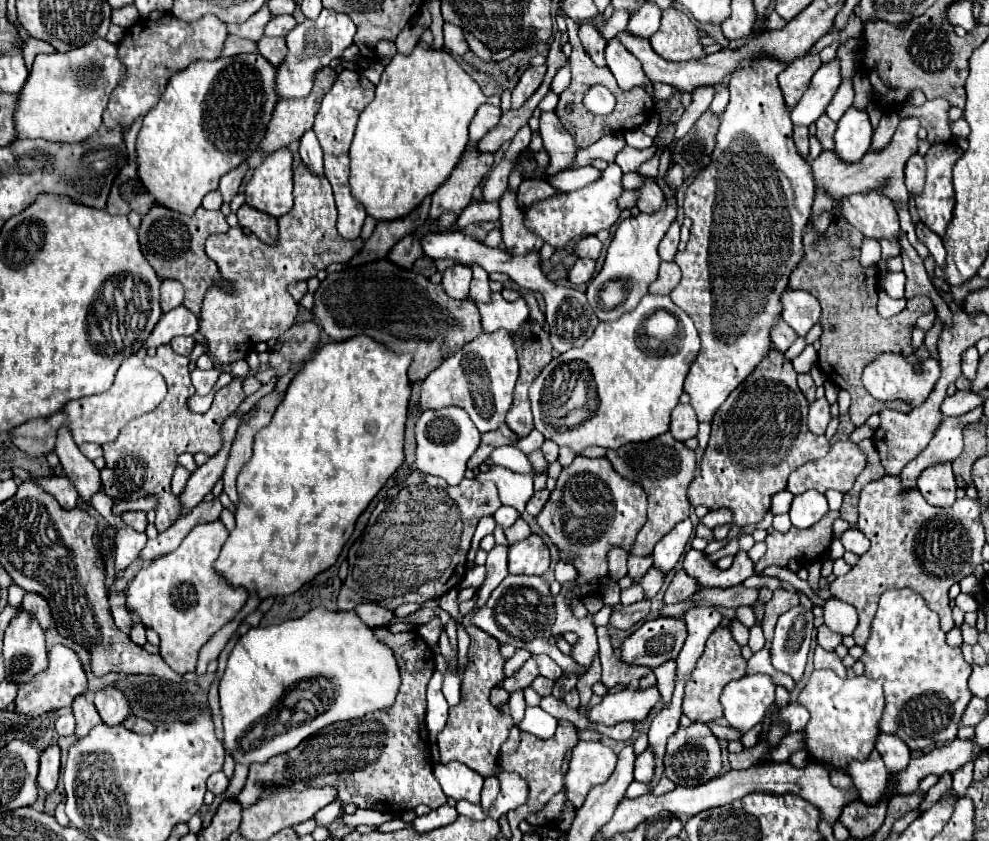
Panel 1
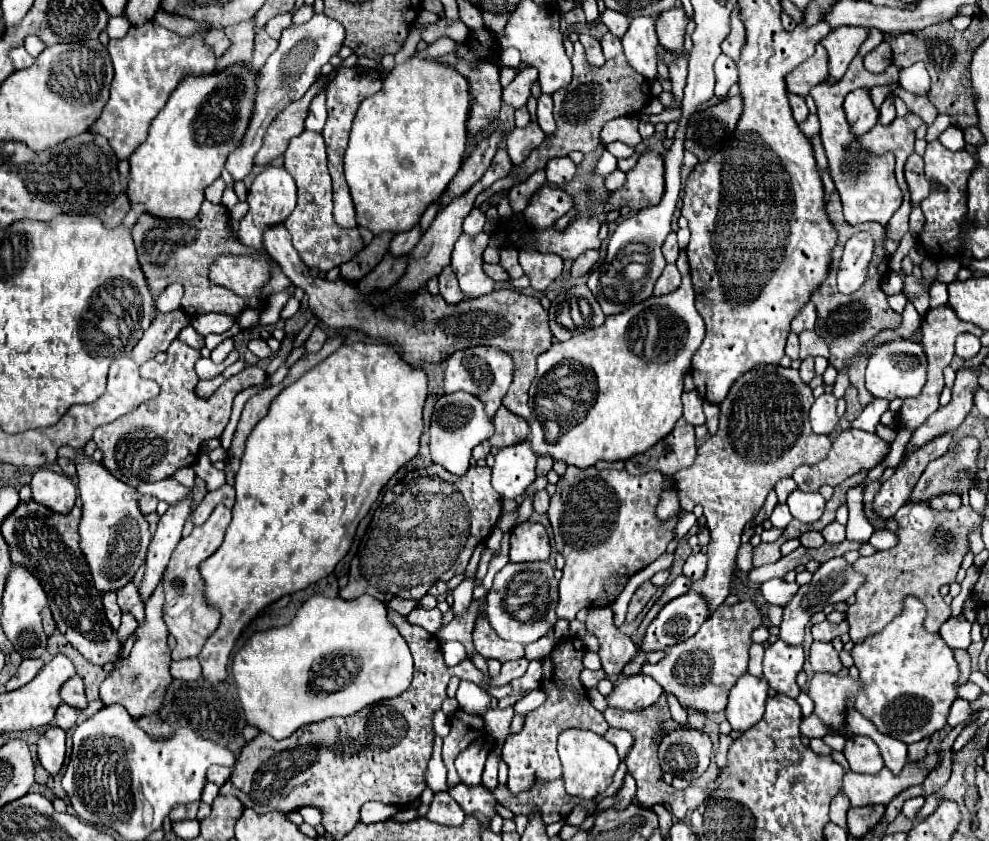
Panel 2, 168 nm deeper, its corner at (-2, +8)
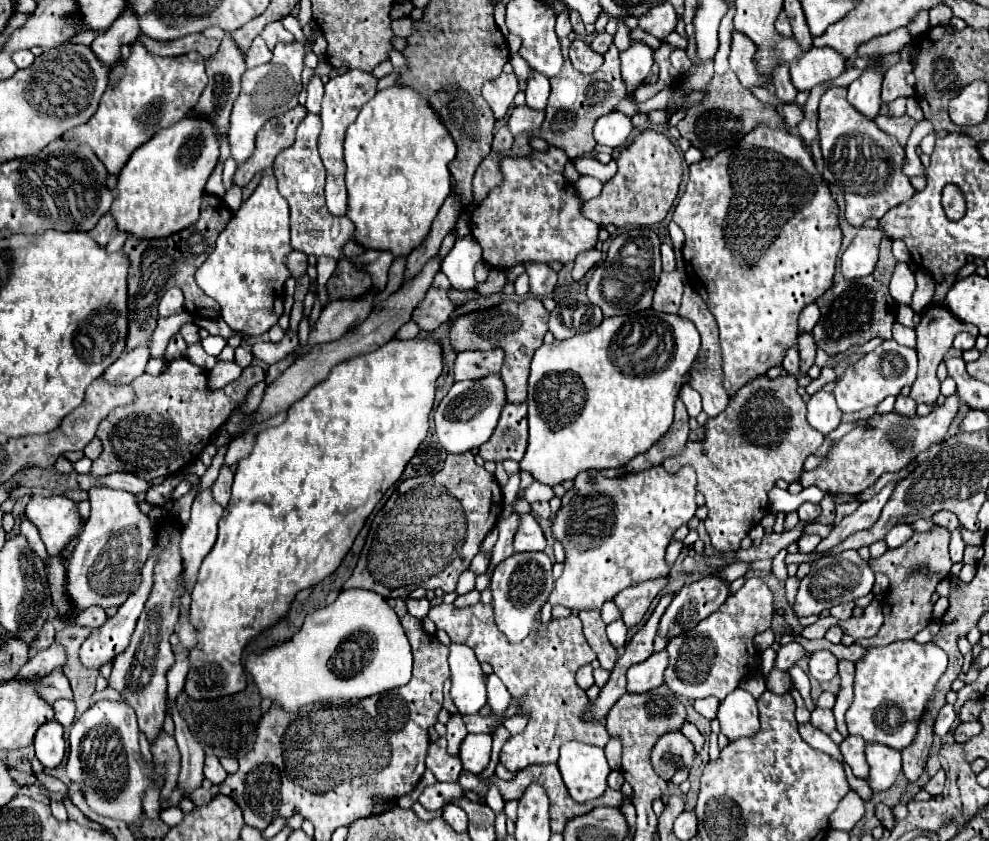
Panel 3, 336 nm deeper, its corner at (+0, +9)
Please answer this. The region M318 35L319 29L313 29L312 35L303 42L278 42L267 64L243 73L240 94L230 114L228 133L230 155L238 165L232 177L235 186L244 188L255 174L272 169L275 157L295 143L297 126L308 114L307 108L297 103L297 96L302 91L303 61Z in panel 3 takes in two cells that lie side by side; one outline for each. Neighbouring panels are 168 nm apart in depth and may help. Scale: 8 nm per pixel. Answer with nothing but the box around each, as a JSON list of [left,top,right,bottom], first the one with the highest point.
[[228,29,319,165],[232,105,307,188]]

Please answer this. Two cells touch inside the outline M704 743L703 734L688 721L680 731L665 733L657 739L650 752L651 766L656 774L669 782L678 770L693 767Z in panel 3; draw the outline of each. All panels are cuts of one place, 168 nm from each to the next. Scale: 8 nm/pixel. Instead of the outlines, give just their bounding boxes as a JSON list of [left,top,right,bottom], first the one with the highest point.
[[680,721,705,755],[650,731,695,782]]

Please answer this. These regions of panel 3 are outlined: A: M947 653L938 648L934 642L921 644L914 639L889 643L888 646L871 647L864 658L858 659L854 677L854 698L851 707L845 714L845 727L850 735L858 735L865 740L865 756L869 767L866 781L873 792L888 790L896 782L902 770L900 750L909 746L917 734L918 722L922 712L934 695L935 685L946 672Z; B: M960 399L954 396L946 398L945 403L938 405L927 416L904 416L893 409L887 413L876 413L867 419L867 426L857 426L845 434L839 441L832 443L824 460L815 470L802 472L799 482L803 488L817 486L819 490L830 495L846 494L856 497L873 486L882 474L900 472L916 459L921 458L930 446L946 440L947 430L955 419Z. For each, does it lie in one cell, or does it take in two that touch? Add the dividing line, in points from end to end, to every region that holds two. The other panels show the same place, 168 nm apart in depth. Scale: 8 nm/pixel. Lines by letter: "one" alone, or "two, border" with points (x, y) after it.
A: two, border (866, 743), (880, 743), (899, 751)
B: one

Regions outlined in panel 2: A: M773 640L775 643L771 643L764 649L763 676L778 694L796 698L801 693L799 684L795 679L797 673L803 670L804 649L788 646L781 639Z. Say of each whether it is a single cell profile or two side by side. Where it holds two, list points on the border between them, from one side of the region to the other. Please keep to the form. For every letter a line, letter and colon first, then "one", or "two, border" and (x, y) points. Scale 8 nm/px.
A: one

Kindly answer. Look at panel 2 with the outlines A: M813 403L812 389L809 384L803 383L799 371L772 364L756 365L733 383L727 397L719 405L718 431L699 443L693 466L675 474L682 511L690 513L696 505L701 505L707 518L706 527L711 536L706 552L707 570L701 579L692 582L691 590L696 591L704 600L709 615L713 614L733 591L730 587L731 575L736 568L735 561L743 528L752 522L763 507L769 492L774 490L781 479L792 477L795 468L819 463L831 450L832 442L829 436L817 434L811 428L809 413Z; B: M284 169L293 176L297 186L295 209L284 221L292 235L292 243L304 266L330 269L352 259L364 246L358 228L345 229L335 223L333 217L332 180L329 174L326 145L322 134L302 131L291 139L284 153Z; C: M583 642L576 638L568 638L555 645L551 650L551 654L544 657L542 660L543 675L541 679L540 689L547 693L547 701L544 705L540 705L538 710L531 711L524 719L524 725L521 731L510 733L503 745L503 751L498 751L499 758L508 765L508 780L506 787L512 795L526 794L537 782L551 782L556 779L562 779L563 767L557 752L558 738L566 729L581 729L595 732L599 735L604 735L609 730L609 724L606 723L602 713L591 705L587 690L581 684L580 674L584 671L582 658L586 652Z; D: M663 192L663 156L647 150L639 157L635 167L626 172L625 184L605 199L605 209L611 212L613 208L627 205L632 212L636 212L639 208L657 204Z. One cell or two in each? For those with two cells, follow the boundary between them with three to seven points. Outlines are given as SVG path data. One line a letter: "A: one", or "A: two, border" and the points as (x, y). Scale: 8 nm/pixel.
A: one
B: one
C: one
D: one

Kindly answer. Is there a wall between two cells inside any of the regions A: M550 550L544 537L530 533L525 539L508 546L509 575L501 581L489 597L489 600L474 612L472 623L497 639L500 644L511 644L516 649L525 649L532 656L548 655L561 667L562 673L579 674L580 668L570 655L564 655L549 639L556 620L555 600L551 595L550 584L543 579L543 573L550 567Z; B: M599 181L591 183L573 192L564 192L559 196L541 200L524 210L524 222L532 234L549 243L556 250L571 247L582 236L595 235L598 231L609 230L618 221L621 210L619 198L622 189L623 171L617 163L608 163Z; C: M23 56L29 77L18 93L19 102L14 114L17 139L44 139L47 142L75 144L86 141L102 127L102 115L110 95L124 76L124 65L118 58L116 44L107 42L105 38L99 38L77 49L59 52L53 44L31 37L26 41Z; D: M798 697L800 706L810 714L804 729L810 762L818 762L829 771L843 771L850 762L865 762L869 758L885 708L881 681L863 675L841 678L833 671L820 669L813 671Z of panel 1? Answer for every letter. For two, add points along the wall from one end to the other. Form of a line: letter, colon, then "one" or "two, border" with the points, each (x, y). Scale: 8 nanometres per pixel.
A: two, border (509, 574), (525, 574), (541, 576)
B: one
C: two, border (55, 50), (52, 52), (41, 52), (33, 60), (29, 70)
D: one

